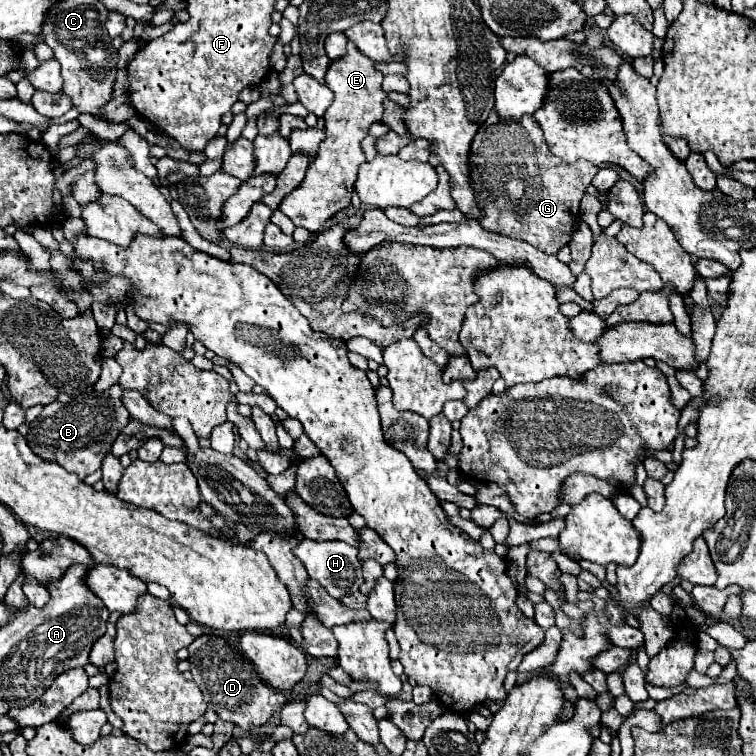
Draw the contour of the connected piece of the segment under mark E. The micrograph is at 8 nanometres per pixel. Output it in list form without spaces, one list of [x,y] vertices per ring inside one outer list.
[[[351,43],[347,45],[347,57],[343,57],[343,61],[331,63],[325,81],[327,87],[335,93],[335,99],[325,113],[327,137],[323,145],[319,145],[317,159],[311,161],[303,185],[291,191],[277,207],[295,223],[295,227],[305,227],[309,233],[319,233],[331,215],[351,203],[357,169],[361,163],[365,163],[361,139],[367,137],[369,127],[375,121],[381,121],[383,101],[387,99],[387,93],[381,89],[383,75],[375,69],[375,61],[365,57]]]

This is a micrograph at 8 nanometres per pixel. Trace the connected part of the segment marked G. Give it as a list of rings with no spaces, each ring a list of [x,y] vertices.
[[[493,113],[475,135],[471,147],[473,187],[485,211],[479,223],[489,231],[523,239],[539,251],[555,255],[571,243],[581,197],[597,171],[599,167],[585,159],[567,163],[555,157],[533,115],[501,119]]]

